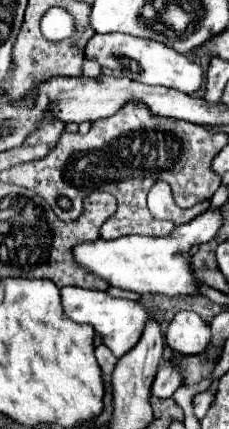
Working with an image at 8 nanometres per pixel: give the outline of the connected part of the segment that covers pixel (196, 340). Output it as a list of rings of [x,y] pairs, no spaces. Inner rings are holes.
[[[181,310],[169,322],[165,342],[173,352],[179,354],[201,352],[209,346],[209,326],[201,320],[199,314]]]

